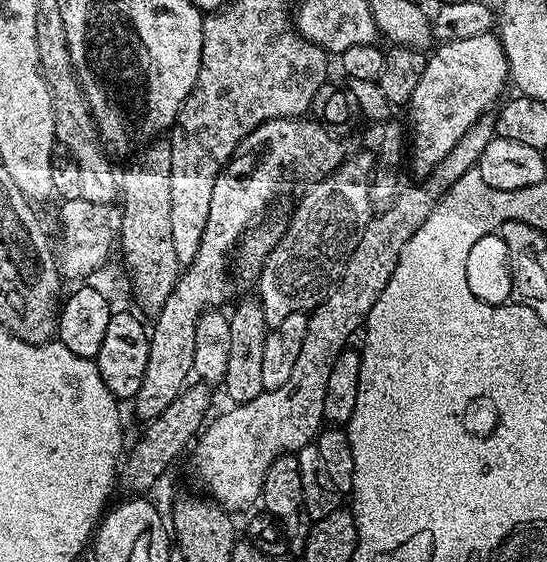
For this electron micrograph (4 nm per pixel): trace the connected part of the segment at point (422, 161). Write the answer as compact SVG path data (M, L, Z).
M487 33L471 39L457 39L436 47L433 48L434 56L431 54L427 58L424 73L416 85L416 93L412 93L408 104L408 127L411 132L414 130L414 136L411 134L408 139L409 146L414 146L414 156L411 159L409 156L408 165L410 161L410 167L418 177L432 174L440 161L452 153L460 137L472 129L474 122L503 98L502 90L506 83L508 87L510 73L497 34Z

